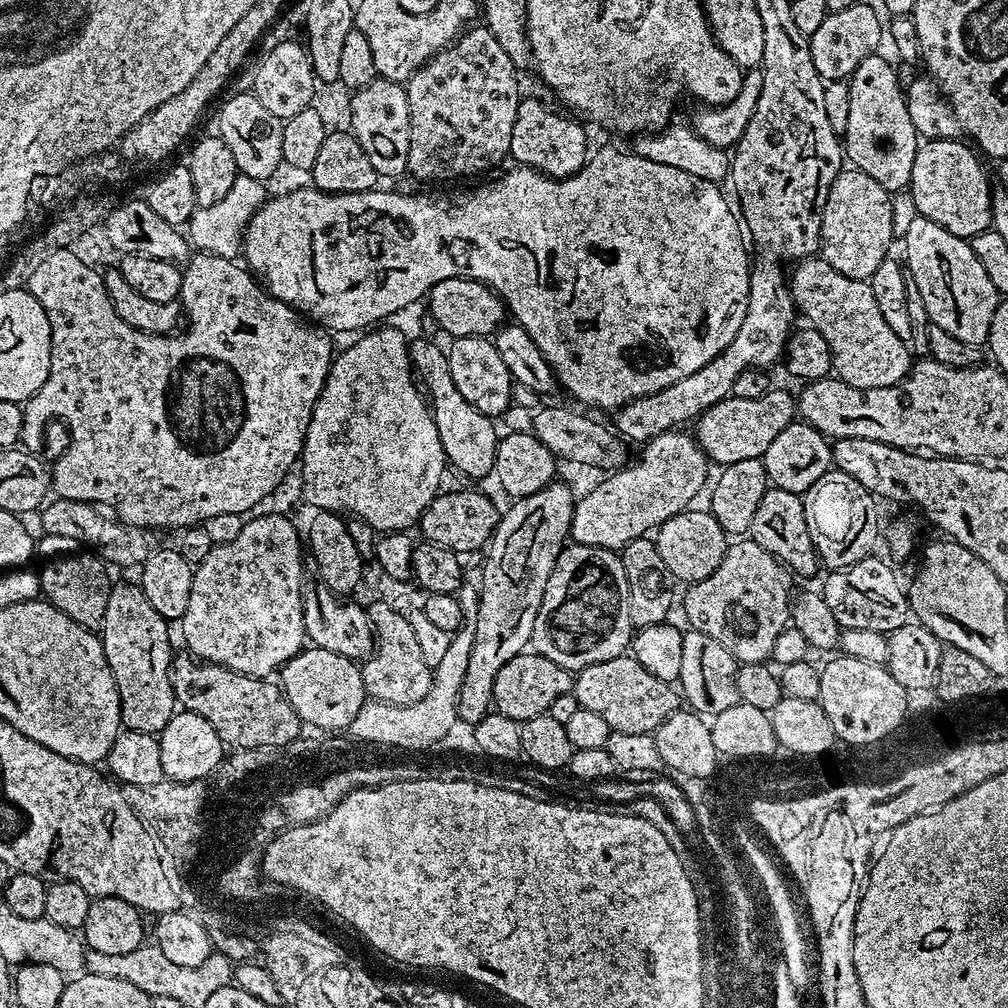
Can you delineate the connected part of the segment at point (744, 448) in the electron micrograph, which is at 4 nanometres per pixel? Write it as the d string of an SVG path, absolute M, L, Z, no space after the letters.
M774 386L762 398L738 398L731 395L722 402L710 406L694 421L696 443L713 465L723 466L734 462L746 462L746 458L759 460L766 454L770 442L786 430L798 416L798 400L786 389Z

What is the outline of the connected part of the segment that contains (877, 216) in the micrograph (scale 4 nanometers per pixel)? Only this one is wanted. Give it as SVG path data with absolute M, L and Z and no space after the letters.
M848 166L834 178L822 214L819 255L846 278L871 281L874 270L889 259L894 241L892 231L892 197L870 174Z

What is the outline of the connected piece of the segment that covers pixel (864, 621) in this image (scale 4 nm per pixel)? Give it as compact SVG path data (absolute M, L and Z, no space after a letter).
M870 555L865 560L854 562L854 566L837 568L827 573L822 595L841 629L878 630L889 634L909 622L910 609L905 585L900 585L895 570L886 561L879 560L878 556Z

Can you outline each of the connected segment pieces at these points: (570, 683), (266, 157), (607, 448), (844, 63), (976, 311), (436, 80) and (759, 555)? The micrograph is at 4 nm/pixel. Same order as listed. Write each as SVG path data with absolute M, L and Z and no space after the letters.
M525 650L510 658L502 670L498 670L498 678L494 680L492 703L495 711L506 718L526 721L538 718L550 710L550 705L558 702L558 698L569 695L574 688L574 674L569 668L558 666L558 662L550 662L542 653Z
M245 90L237 96L232 96L220 108L220 128L218 135L222 142L226 142L226 147L230 149L230 154L234 154L236 171L241 176L249 176L255 180L265 182L279 168L282 168L284 159L282 158L282 130L284 121L274 118L262 102L258 102L255 92Z
M548 404L534 412L532 432L542 442L542 446L549 448L553 456L561 461L589 464L592 468L608 468L604 470L619 470L629 463L629 445L609 425L608 428L572 408Z
M862 2L858 6L850 6L847 10L829 12L826 22L814 30L814 34L808 37L810 46L810 58L814 62L814 70L818 70L821 80L848 80L854 70L858 70L858 62L862 58L873 55L880 44L880 39L885 39L886 28L880 25L881 13Z
M918 214L910 230L902 237L902 244L905 244L903 259L906 261L907 275L911 283L918 286L918 294L922 294L926 314L933 325L958 338L958 342L983 345L990 334L990 326L994 322L996 307L1000 305L1002 296L997 292L994 282L990 282L990 274L982 270L982 262L978 262L971 243L963 236L950 234L950 230L938 226L938 222L930 222Z
M472 26L461 32L451 44L446 45L438 54L431 56L406 82L408 101L410 102L410 158L408 159L407 175L413 181L464 180L467 176L480 176L483 172L498 167L503 160L509 159L510 133L514 131L514 118L518 118L518 106L522 99L522 93L520 93L521 73L514 66L514 62L510 62L510 54L506 54L506 50L502 50L502 46L498 46L498 38L494 38L494 34L490 34L490 30L486 26L476 27Z
M740 538L729 543L728 552L722 558L718 570L706 578L687 585L688 593L683 593L684 616L689 620L691 627L702 634L710 634L714 642L722 642L726 650L730 650L732 657L740 664L762 664L771 657L774 642L784 628L789 627L792 619L792 592L793 573L786 565L780 563L779 558L762 550L758 542L751 538Z

